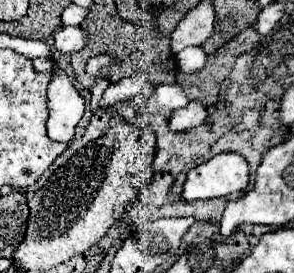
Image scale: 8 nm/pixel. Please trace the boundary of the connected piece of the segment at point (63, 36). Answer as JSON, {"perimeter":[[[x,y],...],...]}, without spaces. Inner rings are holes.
{"perimeter":[[[63,27],[55,35],[55,53],[71,53],[79,51],[87,41],[87,33],[81,27]]]}

